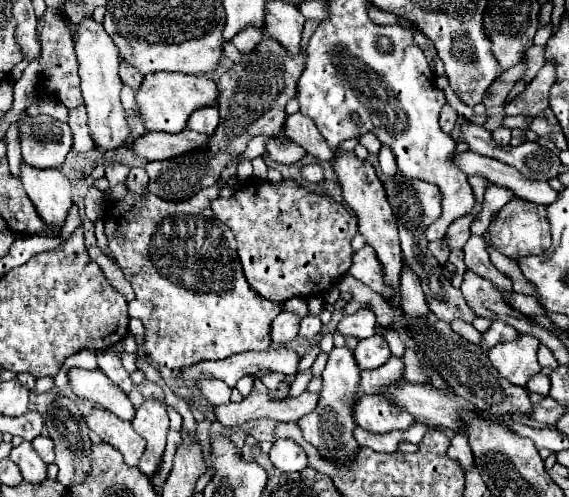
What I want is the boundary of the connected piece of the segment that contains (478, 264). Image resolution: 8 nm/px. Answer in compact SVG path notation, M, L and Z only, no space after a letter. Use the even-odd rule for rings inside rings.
M471 236L471 238L467 240L467 244L463 246L463 252L465 252L465 264L467 264L469 270L477 272L479 276L489 278L489 280L495 284L495 288L497 288L499 292L503 292L503 294L513 292L513 290L511 290L511 280L509 280L505 274L501 274L501 272L491 264L483 236Z

